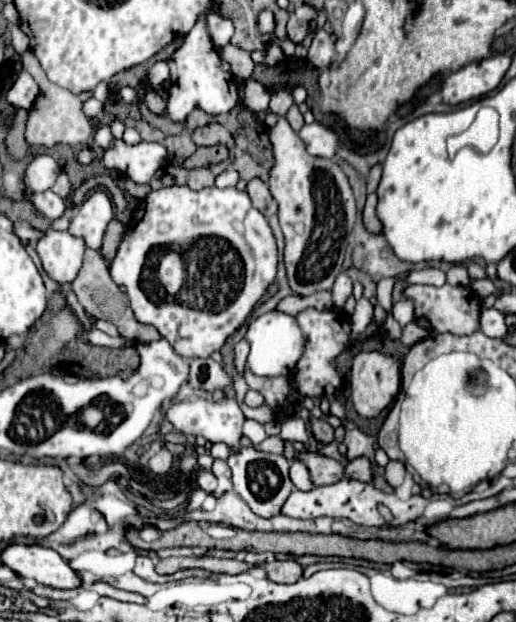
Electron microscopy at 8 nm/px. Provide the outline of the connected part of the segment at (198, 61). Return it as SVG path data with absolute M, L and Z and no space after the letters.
M199 19L195 27L187 33L183 45L169 59L171 67L171 85L169 85L169 107L167 115L175 123L183 123L185 117L195 109L203 109L205 113L219 115L231 109L231 101L239 101L237 83L229 71L223 71L219 65L219 53L209 39L205 21Z

